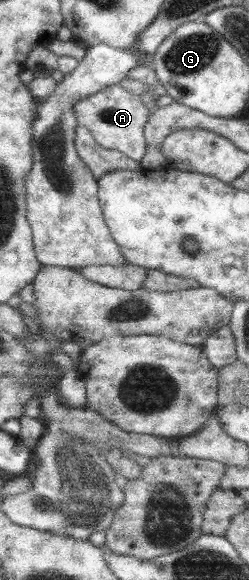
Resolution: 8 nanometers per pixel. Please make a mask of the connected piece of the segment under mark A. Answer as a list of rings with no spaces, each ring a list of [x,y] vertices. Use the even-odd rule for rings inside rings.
[[[120,84],[112,85],[84,101],[78,101],[73,106],[76,122],[84,127],[96,140],[98,145],[106,149],[121,151],[134,161],[141,161],[147,152],[147,143],[144,139],[144,126],[148,122],[151,110],[140,101],[140,96],[123,89]]]

